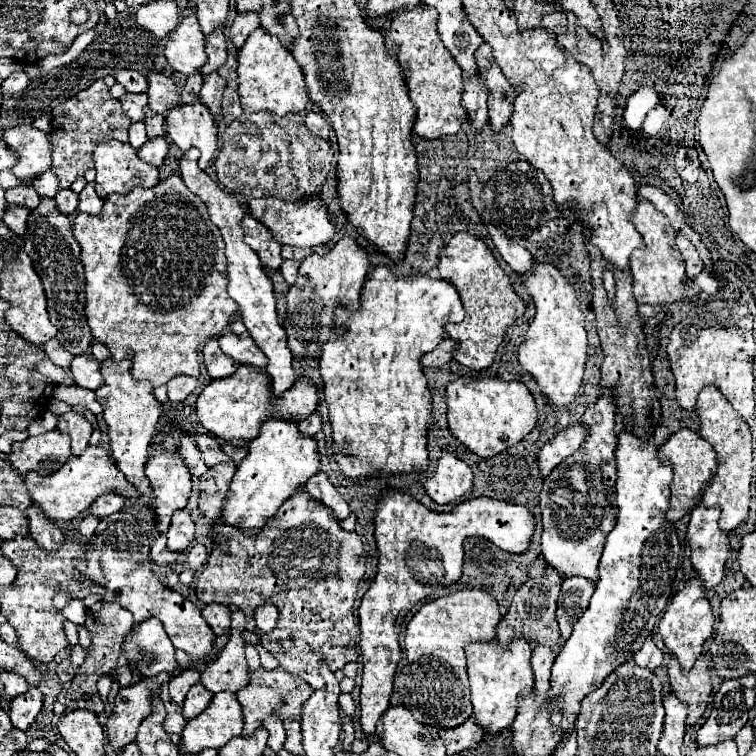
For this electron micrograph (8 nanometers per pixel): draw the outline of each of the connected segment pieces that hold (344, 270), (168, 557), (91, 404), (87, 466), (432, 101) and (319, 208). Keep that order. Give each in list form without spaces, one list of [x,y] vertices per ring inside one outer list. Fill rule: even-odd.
[[[344,234],[334,248],[320,256],[310,254],[302,260],[298,280],[288,292],[288,310],[284,328],[288,332],[288,346],[294,356],[300,358],[316,358],[322,350],[322,344],[330,338],[330,330],[334,328],[332,310],[336,304],[342,304],[350,310],[358,308],[360,290],[366,280],[366,272],[370,268],[368,250],[362,248],[350,234]]]
[[[160,534],[160,536],[156,538],[156,542],[152,544],[152,548],[150,548],[150,558],[152,558],[156,564],[172,564],[172,562],[178,562],[178,556],[180,556],[180,554],[174,554],[174,552],[166,550],[164,534]]]
[[[54,386],[54,398],[70,406],[80,406],[84,410],[90,410],[96,416],[102,412],[102,404],[96,400],[96,394],[80,386]]]
[[[88,446],[80,456],[72,456],[70,462],[66,462],[58,472],[48,476],[38,474],[24,474],[24,486],[32,498],[32,506],[36,506],[48,522],[60,522],[60,520],[72,520],[80,516],[100,494],[106,492],[118,492],[128,498],[136,498],[136,488],[122,478],[118,470],[112,470],[112,456],[102,446]]]
[[[414,6],[398,10],[392,18],[390,28],[386,30],[386,38],[392,38],[392,44],[398,44],[398,60],[404,68],[404,76],[410,88],[410,98],[416,104],[416,122],[414,134],[420,138],[432,140],[444,134],[456,134],[464,120],[466,108],[462,106],[462,72],[458,70],[458,62],[450,58],[446,46],[438,38],[438,12],[430,10],[430,6]]]
[[[322,194],[318,198],[310,198],[310,202],[282,202],[280,198],[254,198],[248,200],[248,210],[272,230],[276,242],[300,246],[300,248],[312,248],[316,244],[326,244],[334,236],[332,226],[332,214],[328,212],[328,206],[322,200]]]

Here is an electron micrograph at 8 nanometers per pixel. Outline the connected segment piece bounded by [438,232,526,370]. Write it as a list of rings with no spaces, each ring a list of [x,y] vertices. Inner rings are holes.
[[[458,232],[440,252],[440,278],[452,282],[462,298],[466,318],[458,324],[448,323],[445,330],[456,342],[454,360],[472,370],[484,370],[494,362],[498,344],[504,340],[506,328],[524,314],[526,306],[514,292],[508,274],[502,270],[492,250],[476,236]]]

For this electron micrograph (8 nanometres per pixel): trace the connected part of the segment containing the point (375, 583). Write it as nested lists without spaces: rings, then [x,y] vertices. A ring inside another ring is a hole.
[[[386,488],[380,494],[374,518],[376,546],[380,552],[378,572],[364,594],[360,616],[360,650],[362,650],[362,688],[360,688],[360,724],[366,734],[376,732],[376,722],[390,706],[392,680],[400,662],[400,624],[418,600],[438,588],[458,582],[462,576],[462,542],[466,536],[486,536],[508,552],[524,552],[534,534],[534,516],[526,506],[508,504],[492,498],[472,498],[460,502],[450,512],[434,512],[414,496]]]

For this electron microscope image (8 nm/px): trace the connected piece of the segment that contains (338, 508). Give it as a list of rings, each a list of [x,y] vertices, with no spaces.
[[[318,472],[316,476],[312,476],[312,478],[306,482],[304,488],[306,488],[306,492],[312,494],[316,500],[322,500],[326,506],[330,506],[340,520],[344,520],[344,518],[348,518],[348,516],[352,514],[348,502],[342,498],[342,494],[338,492],[338,488],[330,482],[330,478],[328,478],[324,472]]]

